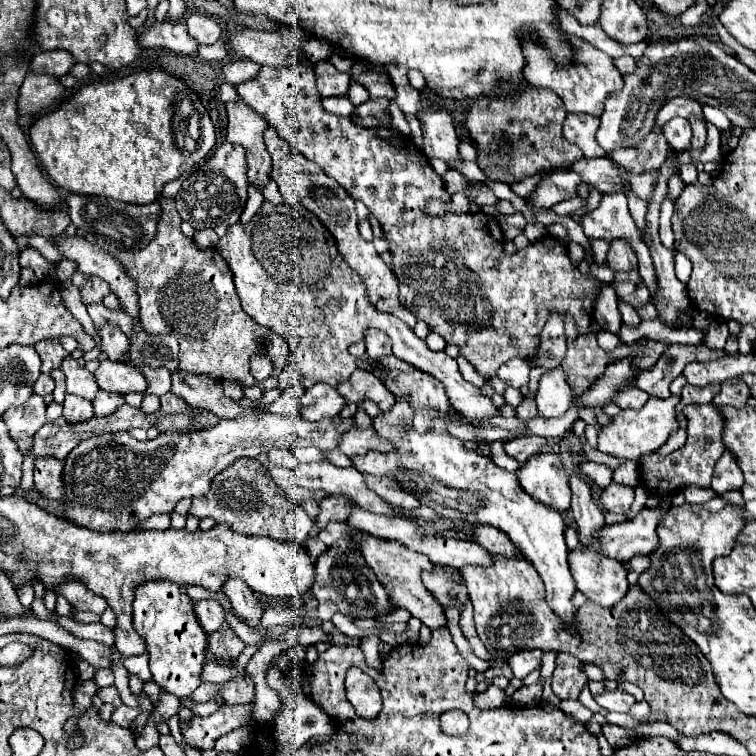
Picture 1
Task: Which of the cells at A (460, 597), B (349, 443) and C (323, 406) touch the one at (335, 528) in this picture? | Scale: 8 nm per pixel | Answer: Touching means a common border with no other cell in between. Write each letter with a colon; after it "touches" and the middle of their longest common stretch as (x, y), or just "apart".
A: touches (430, 590)
B: apart
C: apart

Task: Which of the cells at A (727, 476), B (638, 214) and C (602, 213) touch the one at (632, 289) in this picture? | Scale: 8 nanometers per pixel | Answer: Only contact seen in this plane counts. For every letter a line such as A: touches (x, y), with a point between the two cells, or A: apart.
A: apart
B: apart
C: touches (648, 290)

